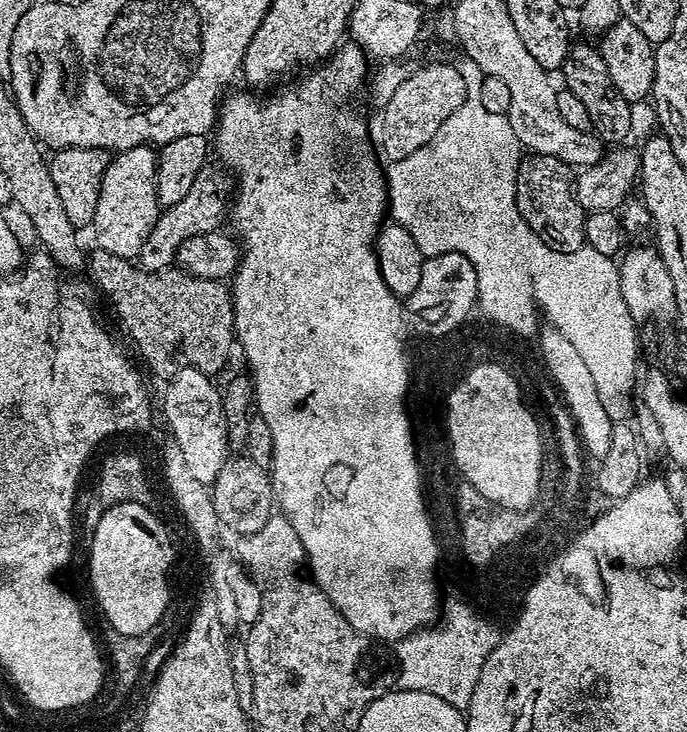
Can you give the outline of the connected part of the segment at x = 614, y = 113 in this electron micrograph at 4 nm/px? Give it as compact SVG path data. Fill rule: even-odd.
M573 43L568 49L568 57L564 60L562 75L567 91L573 92L586 106L590 114L592 132L599 136L608 146L620 146L632 132L633 105L622 94L618 94L618 86L610 79L610 70L606 70L606 62L602 62L602 54L595 43Z

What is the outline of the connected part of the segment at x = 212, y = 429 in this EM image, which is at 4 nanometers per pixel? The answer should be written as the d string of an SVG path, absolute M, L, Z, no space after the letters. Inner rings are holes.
M184 366L179 371L180 373L164 388L164 420L172 431L169 432L171 439L176 440L178 447L182 449L182 459L186 462L186 467L194 473L198 482L211 486L218 478L225 460L230 456L222 392L219 387L212 385L213 377L209 373L199 372L195 366Z

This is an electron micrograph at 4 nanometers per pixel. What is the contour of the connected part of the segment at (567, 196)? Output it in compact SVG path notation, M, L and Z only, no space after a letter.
M525 155L516 171L516 205L530 230L538 234L543 244L549 244L559 252L573 252L585 247L586 213L576 197L573 165L553 156Z

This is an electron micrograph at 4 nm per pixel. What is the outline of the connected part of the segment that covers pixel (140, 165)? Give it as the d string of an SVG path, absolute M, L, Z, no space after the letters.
M143 144L117 152L109 159L90 225L90 232L96 235L95 247L110 250L110 254L118 254L118 258L139 257L142 245L150 238L150 230L154 230L154 222L158 222L162 211L156 193L157 155L155 147Z

